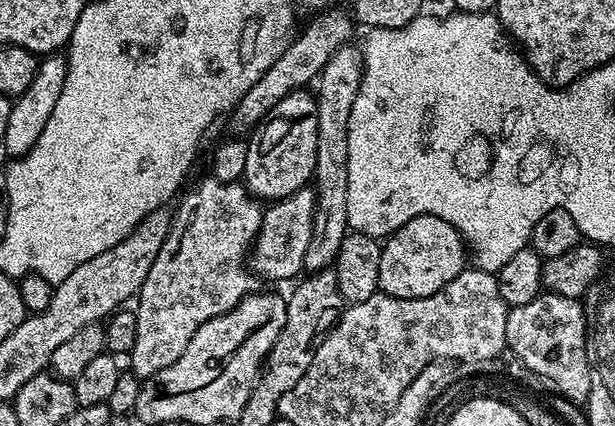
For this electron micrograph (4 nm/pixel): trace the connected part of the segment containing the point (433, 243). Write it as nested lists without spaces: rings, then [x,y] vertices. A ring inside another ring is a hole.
[[[418,215],[383,242],[378,266],[379,292],[398,299],[422,299],[442,291],[466,268],[466,242],[446,219]]]

